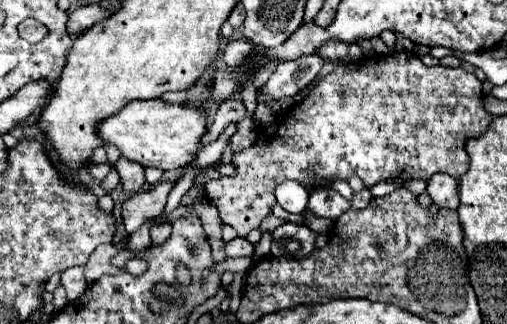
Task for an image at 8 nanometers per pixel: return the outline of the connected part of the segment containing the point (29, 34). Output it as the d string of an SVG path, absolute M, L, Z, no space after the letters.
M28 18L20 23L18 32L23 39L30 43L37 43L48 34L47 28L33 18Z

